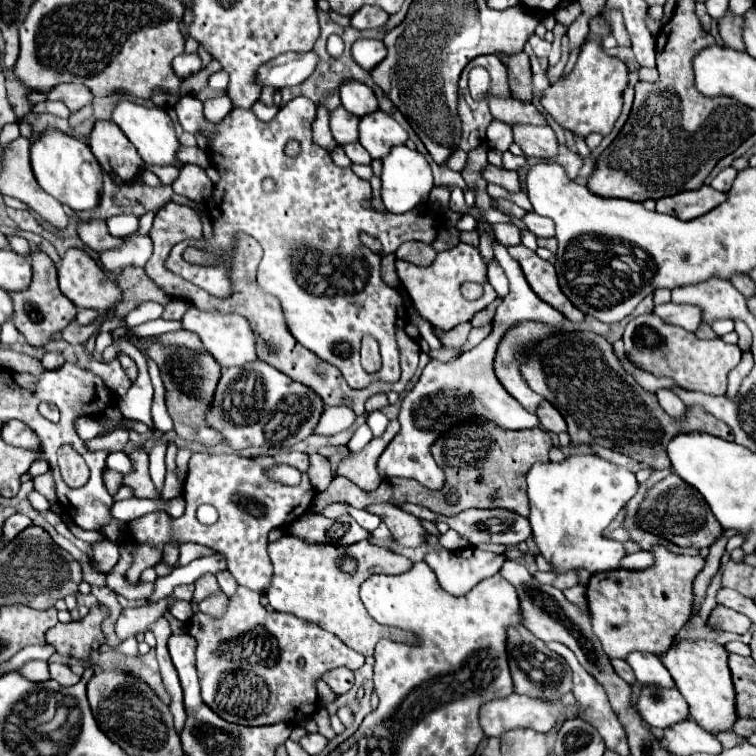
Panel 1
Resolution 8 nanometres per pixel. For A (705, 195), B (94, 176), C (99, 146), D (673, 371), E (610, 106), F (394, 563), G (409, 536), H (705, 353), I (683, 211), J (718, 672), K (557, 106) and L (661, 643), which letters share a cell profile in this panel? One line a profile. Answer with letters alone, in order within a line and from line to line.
A I
B
C
D H
E K
F
G
J
L

